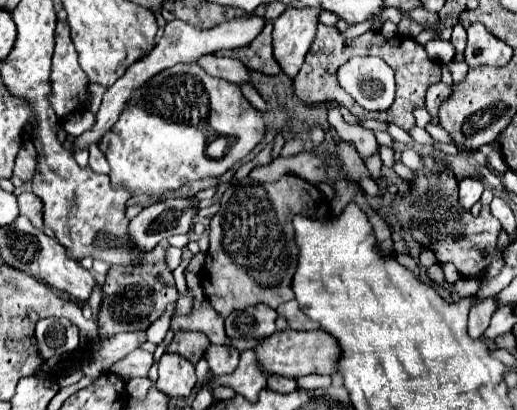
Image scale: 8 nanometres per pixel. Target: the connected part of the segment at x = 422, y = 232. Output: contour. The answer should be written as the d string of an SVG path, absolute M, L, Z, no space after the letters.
M425 167L415 175L417 179L411 191L395 201L395 211L399 215L401 227L405 227L407 233L411 233L413 239L417 239L423 247L433 249L439 263L451 261L461 275L469 279L479 277L489 265L489 259L495 257L495 243L501 231L501 223L489 213L489 207L483 207L479 217L465 213L459 207L457 181L451 173L441 175L441 181L439 171L433 171L433 167Z

